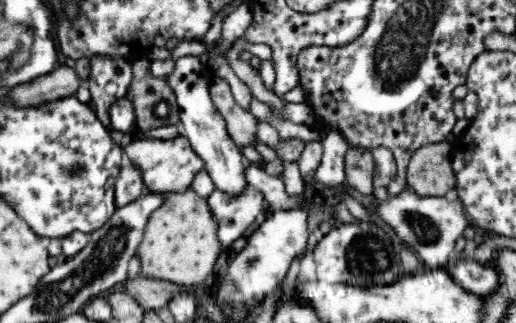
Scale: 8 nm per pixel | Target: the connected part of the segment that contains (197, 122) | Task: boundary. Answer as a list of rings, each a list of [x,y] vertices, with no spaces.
[[[186,56],[175,62],[174,71],[166,77],[166,82],[176,96],[182,135],[188,140],[192,150],[204,160],[204,167],[216,189],[230,196],[244,195],[245,187],[248,186],[244,177],[245,159],[241,149],[228,134],[226,122],[210,98],[209,70],[199,57]]]

